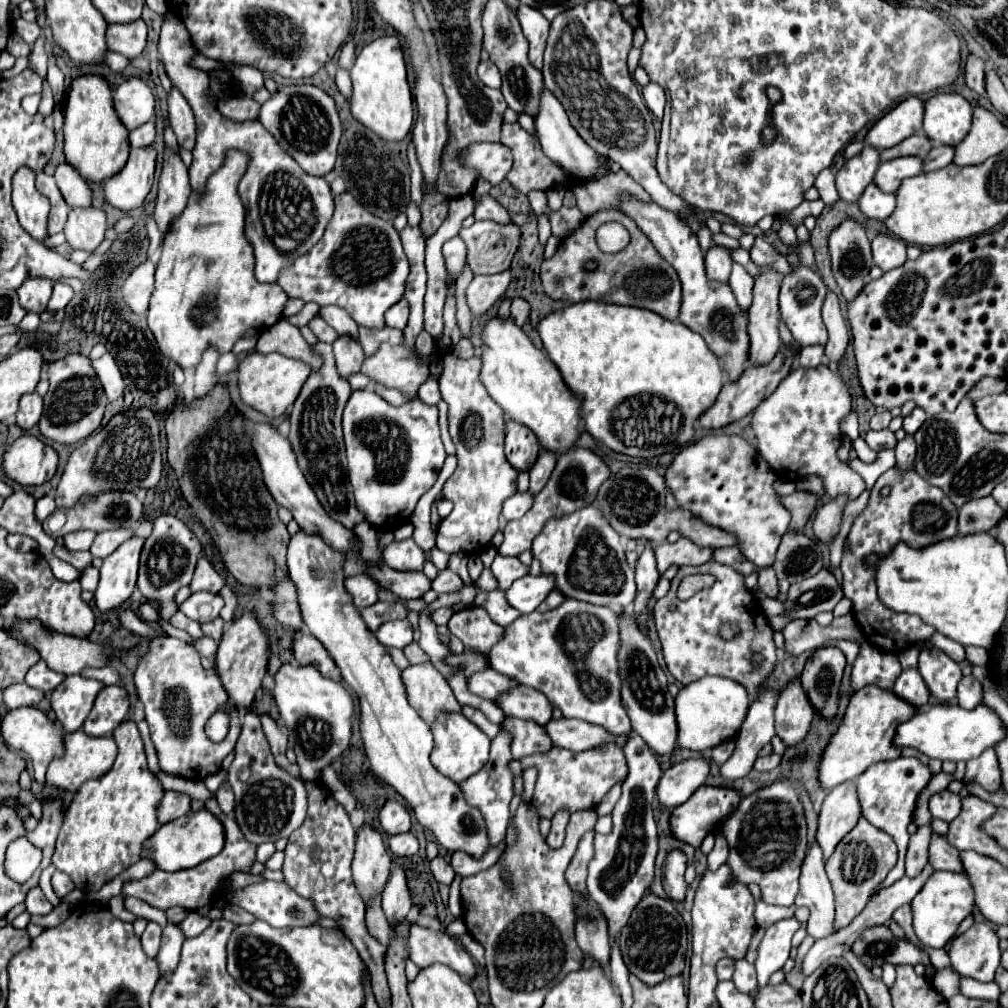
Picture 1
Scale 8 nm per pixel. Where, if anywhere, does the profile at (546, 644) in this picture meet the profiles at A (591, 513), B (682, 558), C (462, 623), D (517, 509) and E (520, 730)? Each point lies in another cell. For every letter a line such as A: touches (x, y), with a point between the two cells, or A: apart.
A: touches (590, 603)
B: apart
C: touches (497, 643)
D: apart
E: apart

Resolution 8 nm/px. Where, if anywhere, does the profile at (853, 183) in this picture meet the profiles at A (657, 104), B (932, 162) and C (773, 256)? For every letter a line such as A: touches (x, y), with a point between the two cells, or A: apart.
A: apart
B: apart
C: apart

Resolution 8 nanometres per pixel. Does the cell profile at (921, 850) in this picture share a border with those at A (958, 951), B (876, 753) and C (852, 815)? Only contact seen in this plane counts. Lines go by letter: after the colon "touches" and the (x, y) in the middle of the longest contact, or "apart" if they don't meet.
A: apart
B: apart
C: apart

